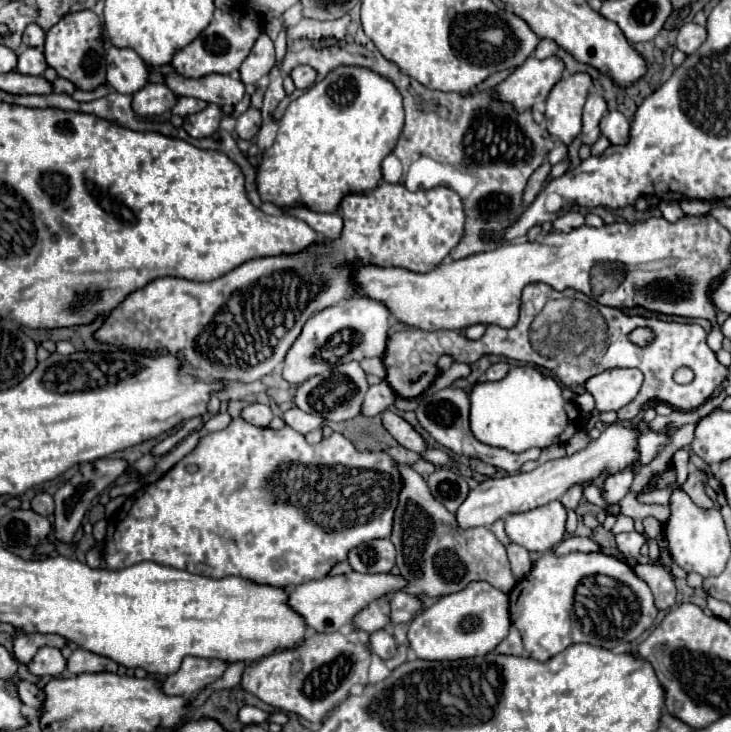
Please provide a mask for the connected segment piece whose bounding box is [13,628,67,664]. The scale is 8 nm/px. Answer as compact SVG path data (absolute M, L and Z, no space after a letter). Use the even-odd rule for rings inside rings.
M15 628L13 634L13 656L23 662L29 664L35 656L35 652L43 646L55 646L55 648L65 648L67 646L67 638L59 636L59 634L39 634L39 632L25 632L23 628Z

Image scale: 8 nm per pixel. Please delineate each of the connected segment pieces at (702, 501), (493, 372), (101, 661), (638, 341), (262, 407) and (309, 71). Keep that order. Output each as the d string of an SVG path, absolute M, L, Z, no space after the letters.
M691 468L685 484L683 484L683 490L691 496L691 500L697 504L697 506L703 506L703 508L711 508L713 502L711 498L707 496L705 492L705 486L707 486L707 480L709 480L709 474L705 470L699 470L699 468Z
M495 362L487 370L487 380L491 380L491 382L501 380L501 378L507 376L507 372L509 372L509 364L507 362Z
M77 648L67 660L67 672L73 676L85 672L117 672L117 664L111 658L103 658L99 654L91 654L89 650Z
M641 326L641 328L635 328L633 332L629 332L629 340L631 340L635 346L647 346L653 338L655 338L655 334L653 334L653 330L647 328L647 326Z
M249 404L241 410L241 418L253 426L259 426L259 428L265 428L273 414L271 414L271 408L267 404Z
M297 66L297 68L291 70L291 78L293 78L293 82L295 82L297 88L305 90L305 88L309 88L309 86L315 84L317 70L311 68L311 66Z

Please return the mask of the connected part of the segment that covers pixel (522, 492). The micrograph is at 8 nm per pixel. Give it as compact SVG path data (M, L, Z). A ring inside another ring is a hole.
M609 424L597 440L589 442L587 448L583 448L581 452L577 452L573 456L565 456L559 460L539 464L533 472L519 472L513 476L503 476L503 478L487 478L475 490L471 490L467 494L465 502L457 508L457 512L455 512L457 526L463 530L477 528L477 526L489 528L495 520L505 518L507 514L529 512L537 506L557 500L573 484L593 482L603 470L607 474L613 474L617 470L631 468L631 464L637 460L637 450L635 450L637 436L639 436L639 432L629 426Z

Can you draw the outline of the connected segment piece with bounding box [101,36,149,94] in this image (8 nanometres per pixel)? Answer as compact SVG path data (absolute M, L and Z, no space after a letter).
M101 36L107 60L107 82L121 94L135 94L147 84L147 64L131 48L115 48L105 36Z

